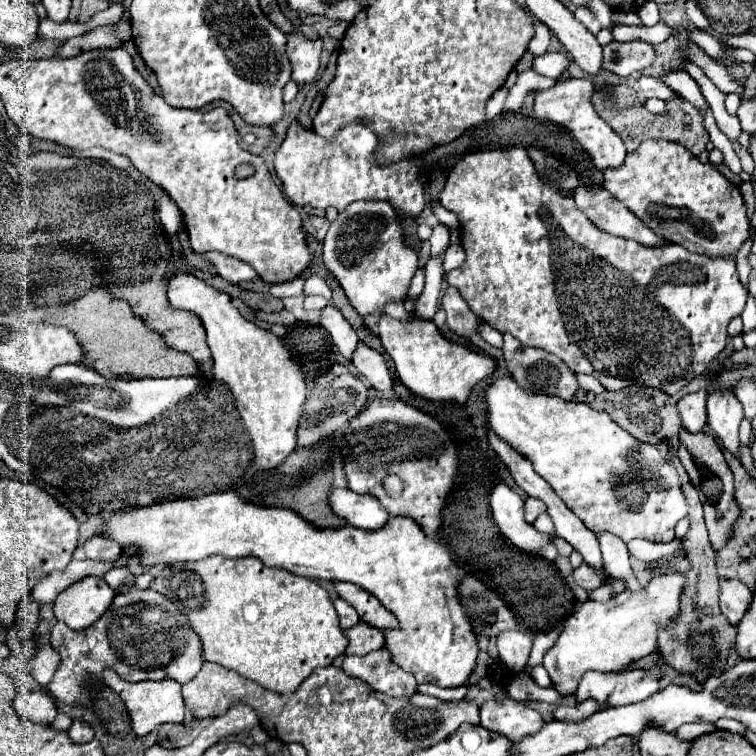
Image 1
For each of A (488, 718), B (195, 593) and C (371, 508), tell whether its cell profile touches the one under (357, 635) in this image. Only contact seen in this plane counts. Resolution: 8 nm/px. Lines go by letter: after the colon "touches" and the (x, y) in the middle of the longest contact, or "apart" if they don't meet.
A: apart
B: touches (347, 639)
C: apart

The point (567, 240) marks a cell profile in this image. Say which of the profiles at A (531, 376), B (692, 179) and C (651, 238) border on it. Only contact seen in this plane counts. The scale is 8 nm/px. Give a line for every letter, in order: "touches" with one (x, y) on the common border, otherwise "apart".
A: touches (541, 348)
B: touches (701, 253)
C: touches (609, 232)

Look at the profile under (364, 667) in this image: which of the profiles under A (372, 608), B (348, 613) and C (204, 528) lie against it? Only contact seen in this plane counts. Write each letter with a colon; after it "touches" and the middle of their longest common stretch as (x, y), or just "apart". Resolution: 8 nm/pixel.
A: apart
B: apart
C: touches (400, 666)

